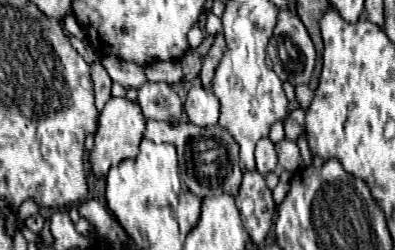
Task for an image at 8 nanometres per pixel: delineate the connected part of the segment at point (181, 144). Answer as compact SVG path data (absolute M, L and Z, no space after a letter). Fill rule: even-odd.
M148 119L144 137L152 139L154 143L170 143L170 145L174 145L178 149L180 179L186 183L186 187L198 199L212 197L212 195L222 195L222 193L230 193L230 195L238 193L238 187L240 187L240 181L242 181L238 143L220 125L196 127L190 121L186 121L186 123L184 121L166 123L166 121Z

